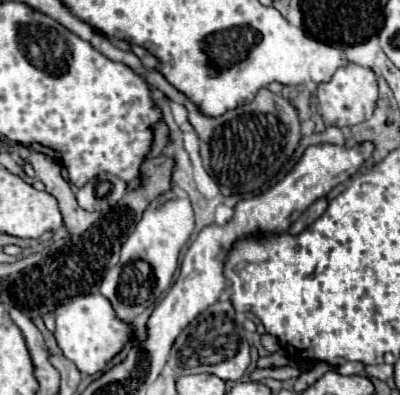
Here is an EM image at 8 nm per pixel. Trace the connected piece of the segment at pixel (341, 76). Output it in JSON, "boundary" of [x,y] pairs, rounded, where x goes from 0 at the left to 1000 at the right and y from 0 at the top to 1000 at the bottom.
{"boundary":[[[875,157],[845,172],[825,208],[795,213],[790,258],[795,258],[800,294],[820,319],[865,324],[865,319],[890,319],[910,304],[925,304],[945,258],[945,187],[930,172]]]}

